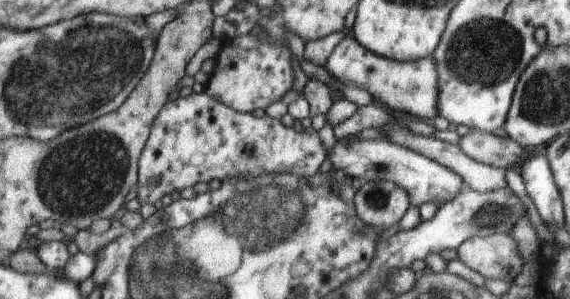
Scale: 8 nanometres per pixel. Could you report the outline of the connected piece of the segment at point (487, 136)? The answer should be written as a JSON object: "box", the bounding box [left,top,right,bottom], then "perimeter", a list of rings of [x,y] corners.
{"box":[459,130,525,169],"perimeter":[[[470,130],[462,136],[459,146],[475,162],[500,169],[510,168],[525,152],[525,148],[509,136],[500,137],[480,130]]]}

